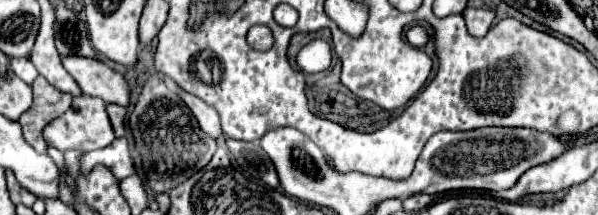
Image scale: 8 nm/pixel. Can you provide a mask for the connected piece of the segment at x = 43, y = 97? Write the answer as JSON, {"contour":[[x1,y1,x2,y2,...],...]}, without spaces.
{"contour":[[38,76,32,84,32,90,34,90,34,104,32,108,28,108,22,116,20,116,20,126,24,130,24,138,26,142,38,150,38,152,46,152,46,144,42,140,42,128,58,118,60,114,64,114,70,104,72,104,72,98,70,94,64,94,64,92,58,92,54,86,48,84,48,80,44,76]]}

